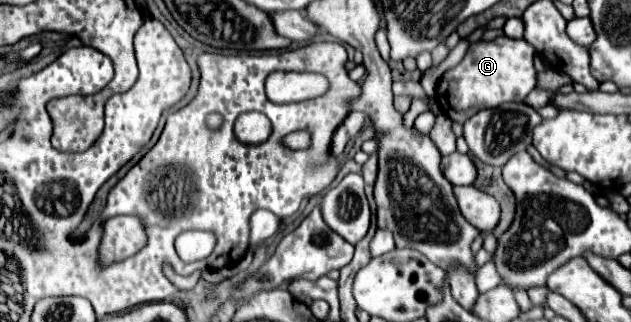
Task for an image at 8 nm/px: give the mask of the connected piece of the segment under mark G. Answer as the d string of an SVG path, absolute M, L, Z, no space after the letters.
M502 35L494 41L478 41L470 45L466 57L442 75L436 99L440 99L440 107L452 121L464 123L486 107L492 109L506 101L522 101L536 87L536 75L534 47L524 39L510 39Z

